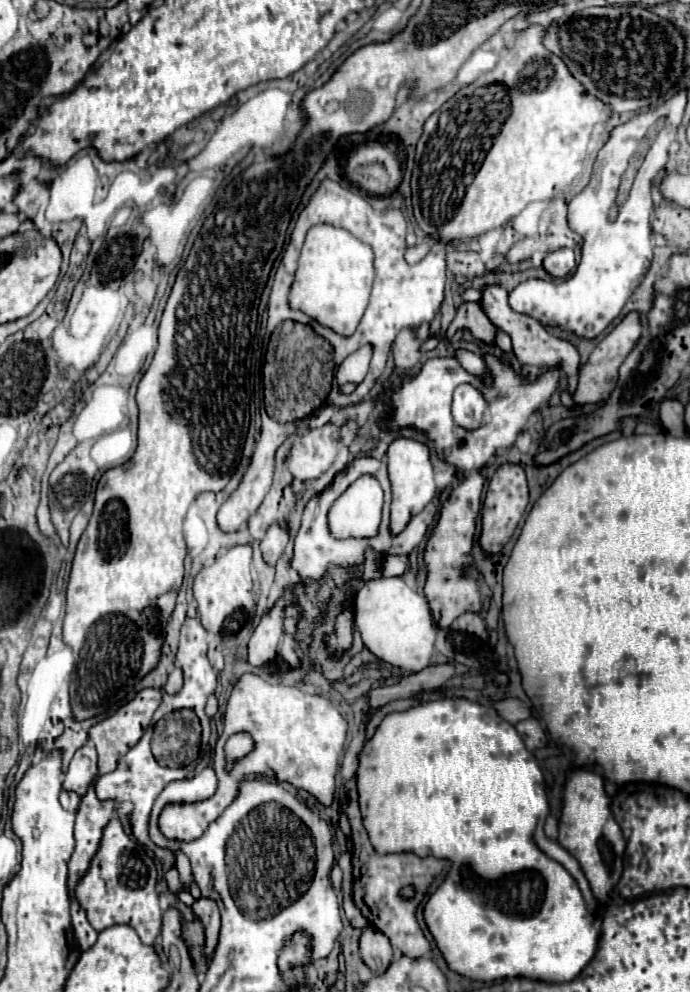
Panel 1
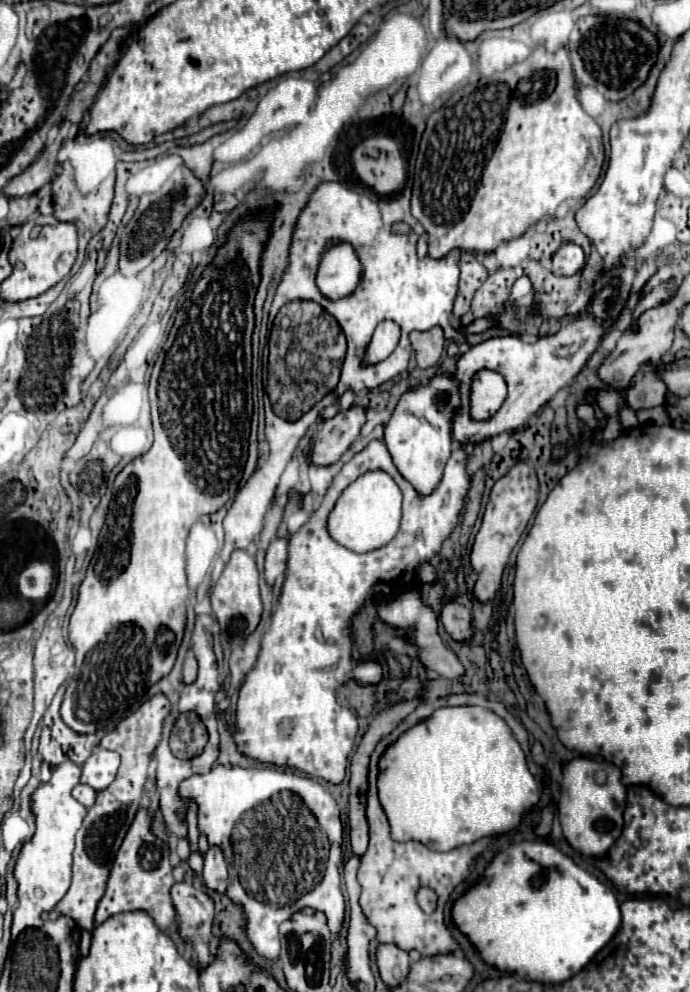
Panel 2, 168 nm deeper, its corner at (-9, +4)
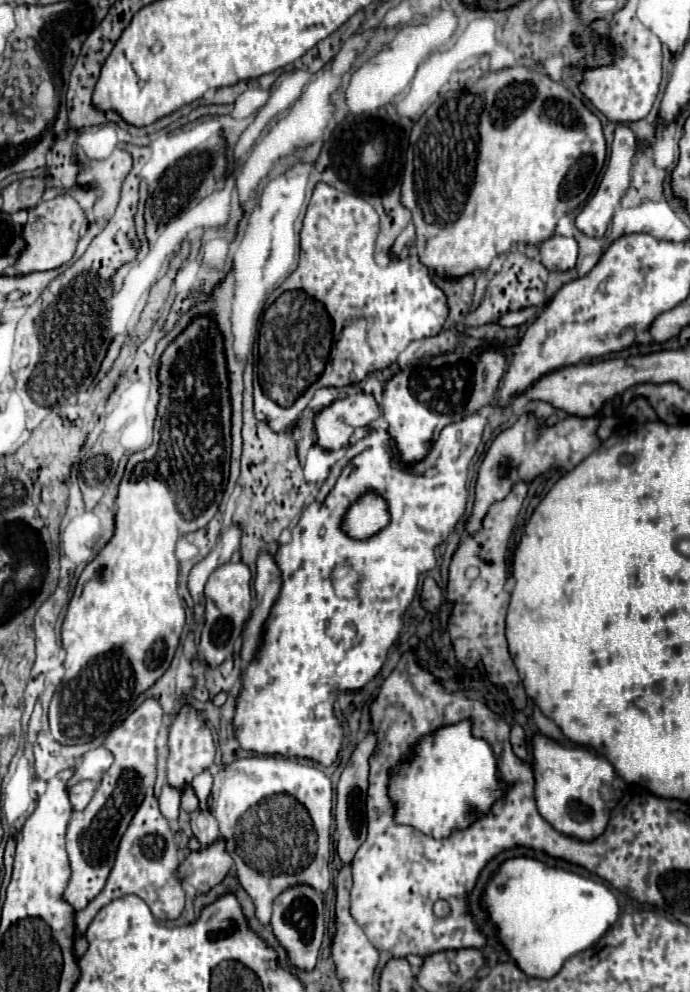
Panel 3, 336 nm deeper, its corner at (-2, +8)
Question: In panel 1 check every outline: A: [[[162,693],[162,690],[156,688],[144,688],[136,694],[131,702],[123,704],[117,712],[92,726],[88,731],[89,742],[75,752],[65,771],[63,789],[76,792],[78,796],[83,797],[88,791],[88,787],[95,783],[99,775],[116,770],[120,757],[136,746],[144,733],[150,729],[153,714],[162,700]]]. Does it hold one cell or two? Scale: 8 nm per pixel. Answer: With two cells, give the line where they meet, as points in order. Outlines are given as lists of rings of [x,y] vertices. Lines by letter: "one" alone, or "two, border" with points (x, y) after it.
A: two, border (89, 742), (96, 750), (99, 774)

